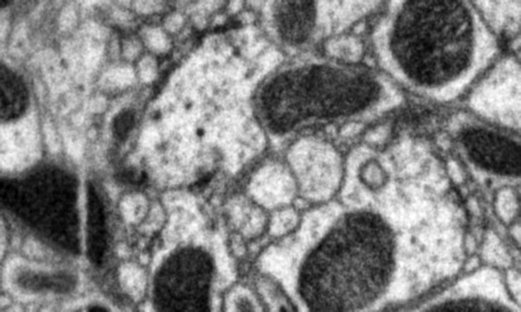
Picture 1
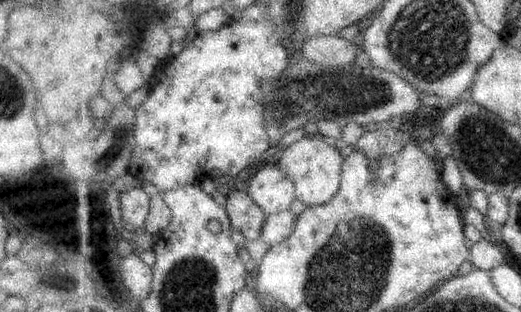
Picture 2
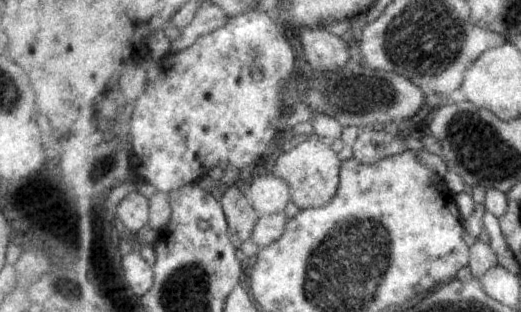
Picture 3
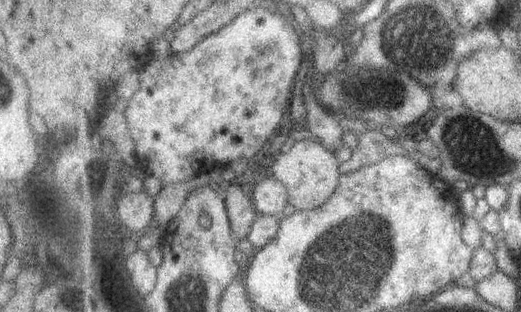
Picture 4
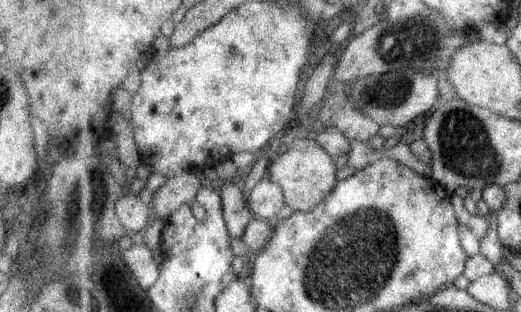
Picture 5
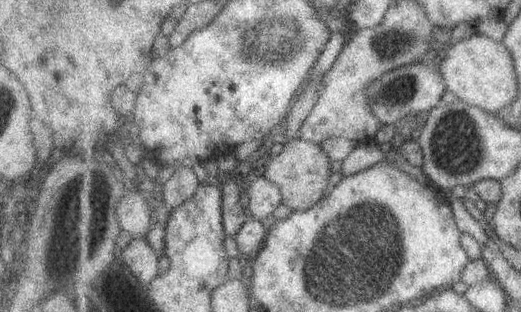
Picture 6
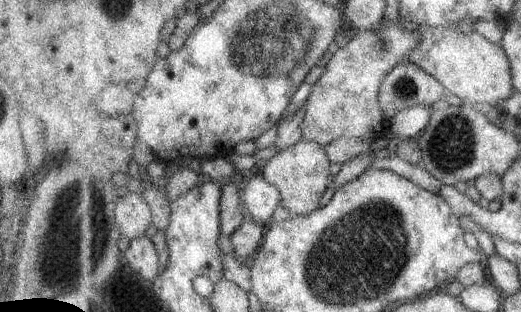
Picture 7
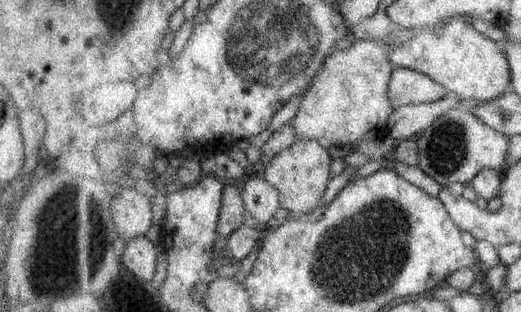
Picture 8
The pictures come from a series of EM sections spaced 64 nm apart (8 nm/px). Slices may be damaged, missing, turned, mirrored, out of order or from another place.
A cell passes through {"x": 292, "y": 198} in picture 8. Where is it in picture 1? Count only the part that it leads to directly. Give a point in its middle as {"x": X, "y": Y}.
{"x": 320, "y": 166}

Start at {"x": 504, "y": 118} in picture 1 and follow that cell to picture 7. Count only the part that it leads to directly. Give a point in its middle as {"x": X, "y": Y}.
{"x": 470, "y": 66}

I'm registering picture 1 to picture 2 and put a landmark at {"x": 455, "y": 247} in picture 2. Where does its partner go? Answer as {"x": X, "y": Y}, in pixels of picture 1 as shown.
{"x": 460, "y": 245}

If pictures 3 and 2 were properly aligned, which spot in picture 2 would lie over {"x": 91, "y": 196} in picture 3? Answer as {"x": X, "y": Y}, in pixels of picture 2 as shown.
{"x": 89, "y": 194}

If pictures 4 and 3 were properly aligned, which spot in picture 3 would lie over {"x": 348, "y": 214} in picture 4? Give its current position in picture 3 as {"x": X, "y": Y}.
{"x": 349, "y": 214}

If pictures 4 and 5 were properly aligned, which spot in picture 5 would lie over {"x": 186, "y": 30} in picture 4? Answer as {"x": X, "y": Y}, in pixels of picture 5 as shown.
{"x": 185, "y": 25}

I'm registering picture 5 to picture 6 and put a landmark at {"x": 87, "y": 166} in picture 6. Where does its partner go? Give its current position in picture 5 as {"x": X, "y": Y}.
{"x": 84, "y": 169}

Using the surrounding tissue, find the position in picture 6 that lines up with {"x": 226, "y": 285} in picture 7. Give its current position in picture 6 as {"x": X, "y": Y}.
{"x": 225, "y": 284}

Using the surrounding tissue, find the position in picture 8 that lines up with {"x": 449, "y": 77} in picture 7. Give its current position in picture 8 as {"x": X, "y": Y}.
{"x": 452, "y": 78}

